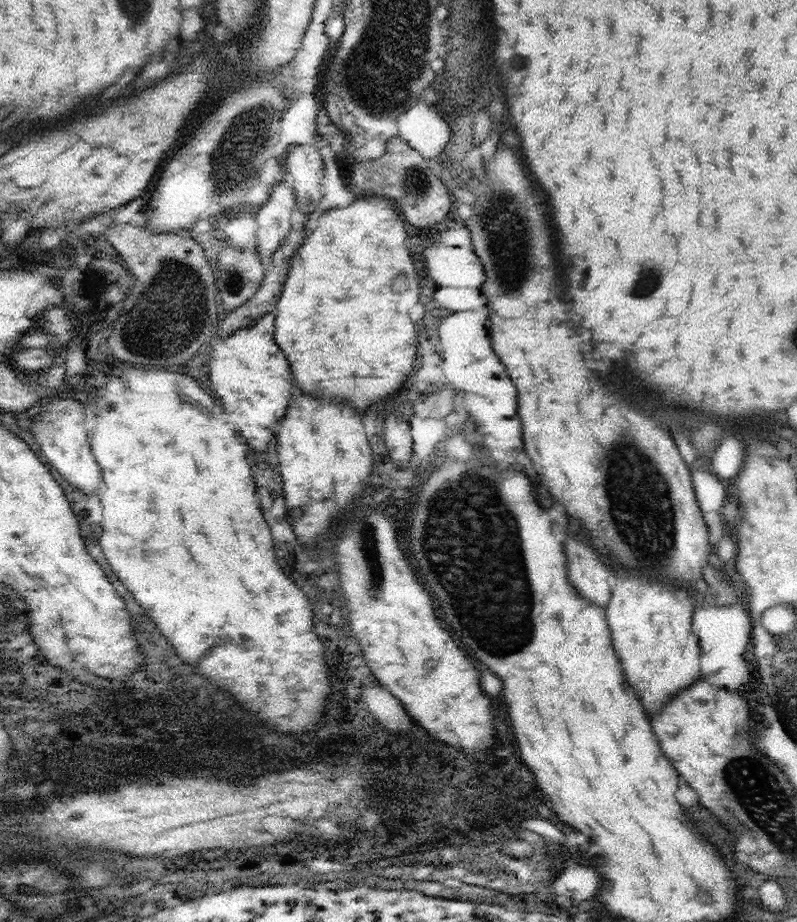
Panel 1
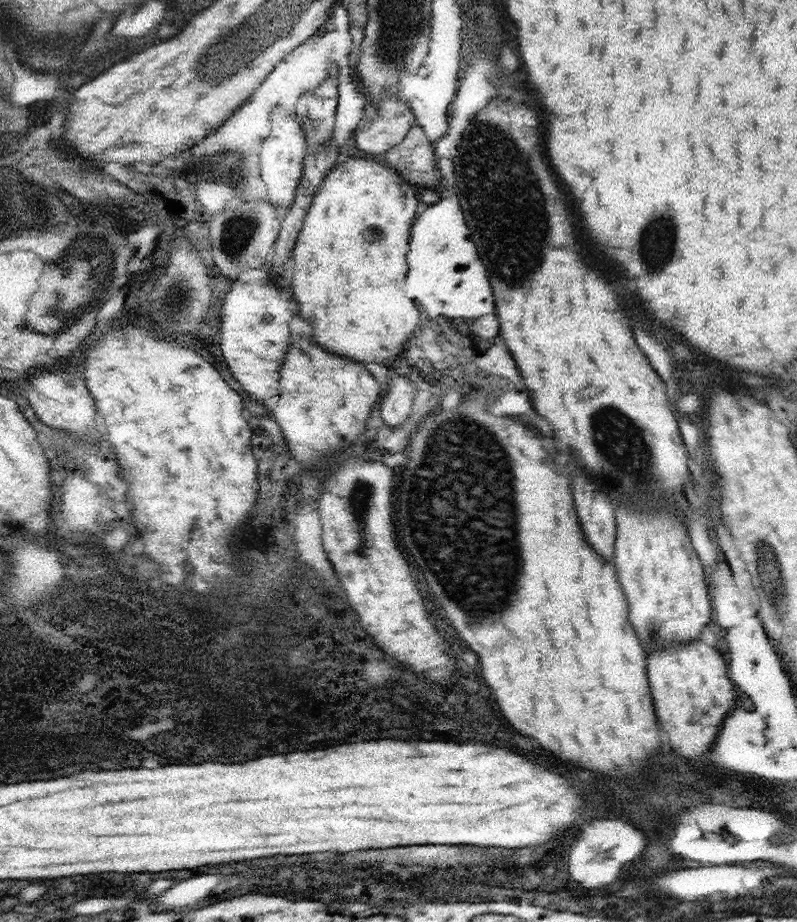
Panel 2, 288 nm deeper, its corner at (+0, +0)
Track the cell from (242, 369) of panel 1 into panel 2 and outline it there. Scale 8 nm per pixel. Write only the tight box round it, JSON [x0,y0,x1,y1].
[221,280,291,400]

